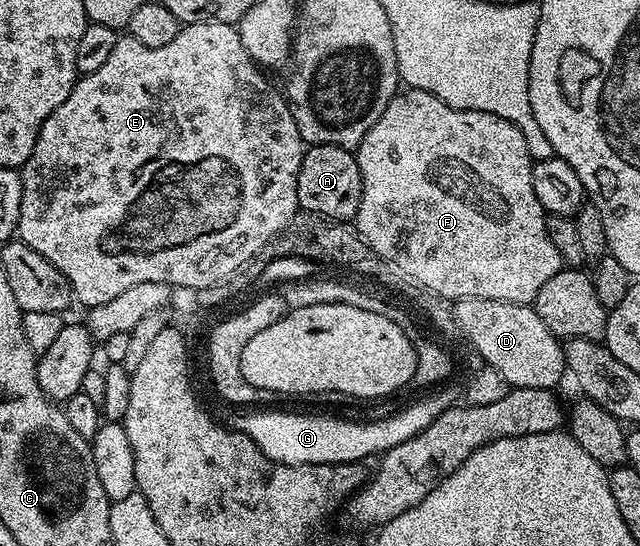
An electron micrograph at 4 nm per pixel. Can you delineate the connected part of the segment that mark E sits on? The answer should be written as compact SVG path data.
M188 22L180 25L177 32L177 40L172 40L169 44L164 44L161 48L145 48L145 44L141 44L141 40L130 36L120 36L117 44L113 44L113 52L109 55L109 60L105 60L105 64L101 64L101 68L97 68L97 72L89 72L82 75L76 81L75 86L69 92L69 96L56 110L51 113L49 120L45 120L45 124L41 124L41 132L37 136L37 144L33 144L33 152L29 156L29 160L21 168L21 177L23 179L23 191L21 192L21 216L19 217L19 228L17 231L18 241L24 242L29 248L33 248L33 252L41 252L41 256L45 256L45 260L49 260L49 264L53 264L53 268L57 268L57 272L61 272L67 278L67 283L71 285L71 292L76 303L80 302L83 308L92 306L100 306L115 297L121 296L121 292L133 288L133 284L149 284L150 282L160 282L172 288L184 286L189 292L196 292L205 288L207 285L213 284L219 280L221 276L228 275L233 268L244 263L249 257L253 256L270 237L279 230L289 225L296 211L299 210L299 201L297 200L297 176L301 172L301 160L305 143L301 132L297 132L297 124L291 115L291 108L287 104L286 97L282 93L279 94L273 87L267 83L267 78L263 74L264 71L249 56L249 52L245 52L245 44L241 44L241 36L235 26L229 24L209 24L208 22Z

